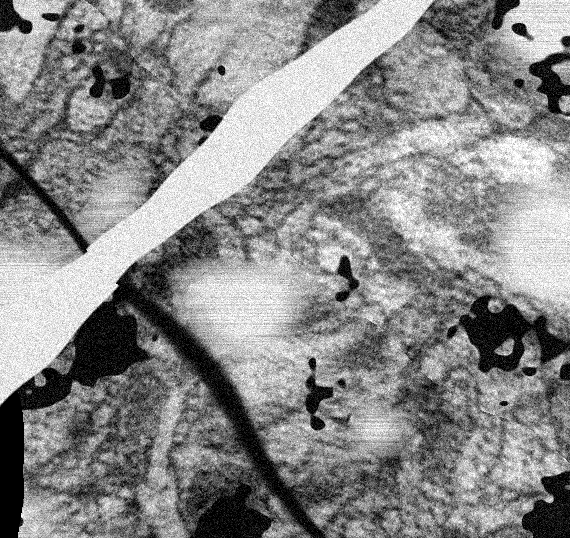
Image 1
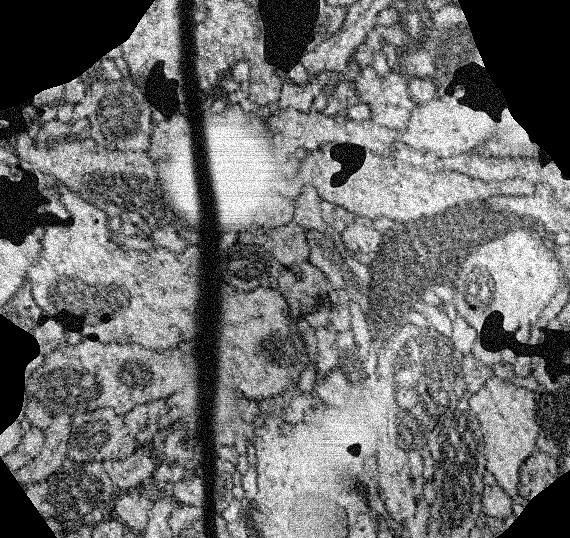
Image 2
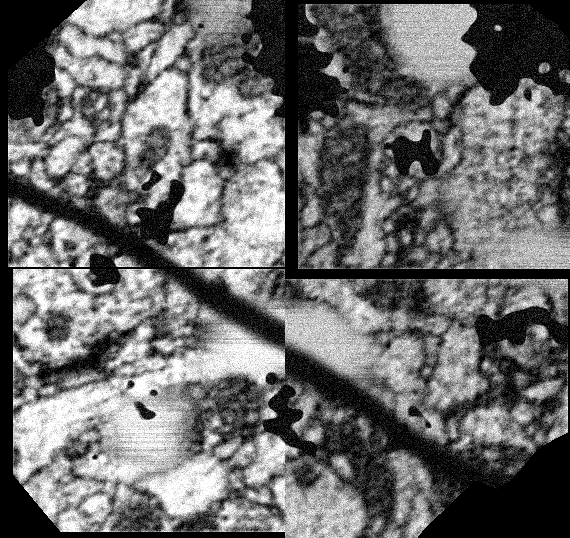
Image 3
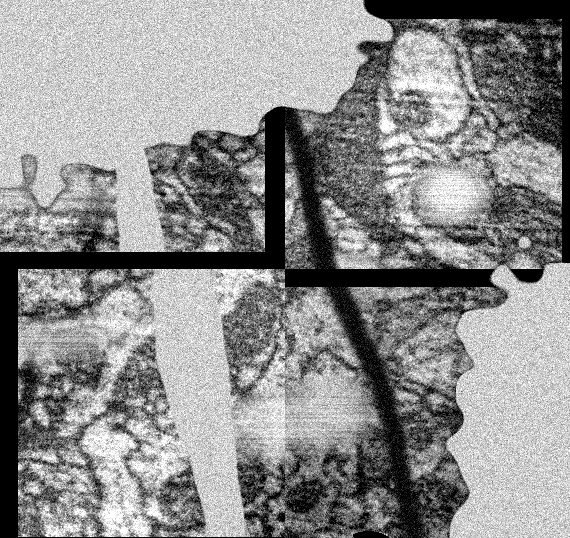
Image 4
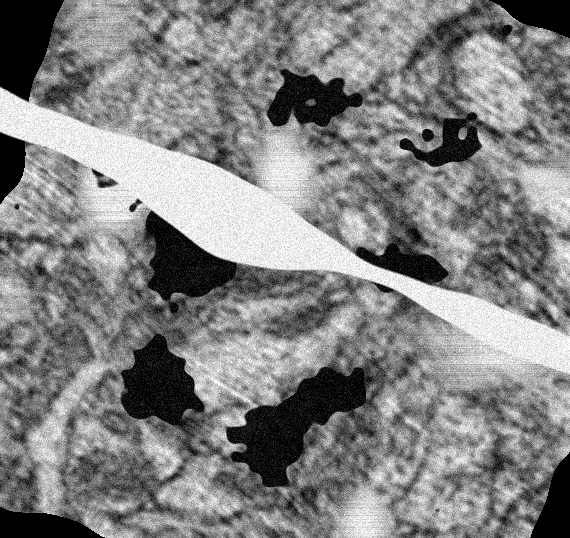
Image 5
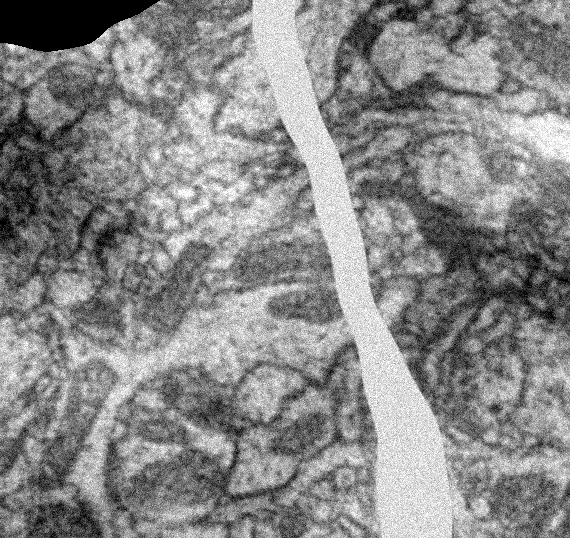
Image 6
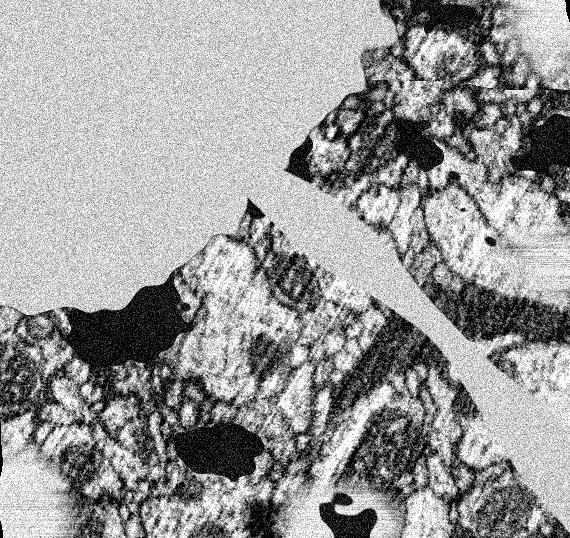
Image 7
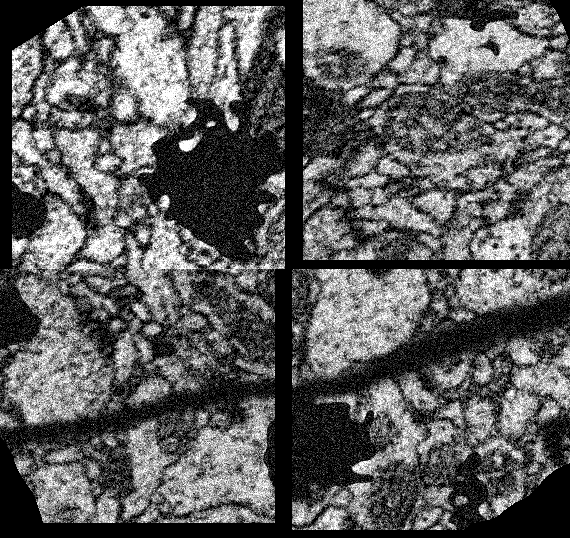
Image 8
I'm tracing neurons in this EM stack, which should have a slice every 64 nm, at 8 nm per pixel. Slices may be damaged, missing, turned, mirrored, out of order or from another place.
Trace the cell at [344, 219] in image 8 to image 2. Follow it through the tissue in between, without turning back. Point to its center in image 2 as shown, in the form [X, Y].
[249, 266]

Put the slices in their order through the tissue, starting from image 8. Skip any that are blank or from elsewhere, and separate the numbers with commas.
8, 2, 4, 7, 3, 1, 5, 6

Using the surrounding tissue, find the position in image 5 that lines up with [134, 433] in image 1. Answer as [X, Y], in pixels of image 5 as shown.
[46, 373]

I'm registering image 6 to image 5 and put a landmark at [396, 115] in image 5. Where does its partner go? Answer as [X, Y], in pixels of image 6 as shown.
[375, 117]

